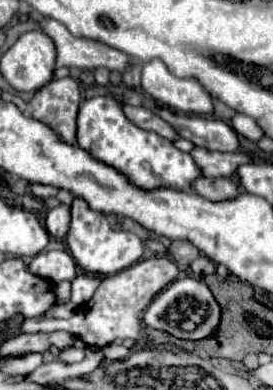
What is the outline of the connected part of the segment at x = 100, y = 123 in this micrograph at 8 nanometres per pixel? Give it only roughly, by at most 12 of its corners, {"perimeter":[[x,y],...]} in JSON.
{"perimeter":[[110,96],[82,102],[78,146],[142,190],[190,190],[202,170]]}

